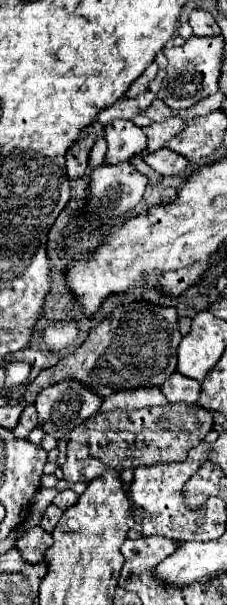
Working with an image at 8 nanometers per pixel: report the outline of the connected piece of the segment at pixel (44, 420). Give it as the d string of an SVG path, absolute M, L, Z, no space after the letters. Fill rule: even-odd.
M67 378L65 382L49 386L49 390L41 390L41 394L37 394L35 406L39 414L39 426L59 440L83 420L99 412L101 402L103 398L93 394L89 386L81 386L81 382L69 382Z

